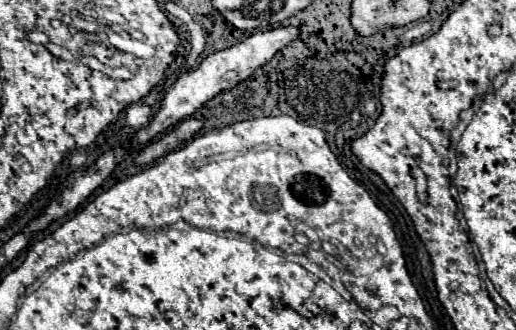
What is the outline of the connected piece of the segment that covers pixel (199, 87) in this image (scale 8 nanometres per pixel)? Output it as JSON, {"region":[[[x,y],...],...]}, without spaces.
{"region":[[[278,27],[278,29],[270,29],[264,33],[254,33],[250,37],[246,37],[244,41],[236,43],[230,49],[222,49],[216,51],[212,55],[208,55],[196,69],[184,73],[178,77],[178,81],[172,85],[172,89],[166,93],[160,111],[150,119],[150,125],[140,129],[134,137],[134,143],[150,143],[152,137],[156,137],[158,133],[166,131],[170,125],[190,117],[192,113],[196,113],[204,103],[208,103],[210,99],[214,99],[218,93],[236,87],[238,83],[242,83],[244,79],[248,79],[258,67],[266,65],[276,51],[280,51],[282,47],[286,47],[290,41],[294,41],[298,37],[298,27]]]}

